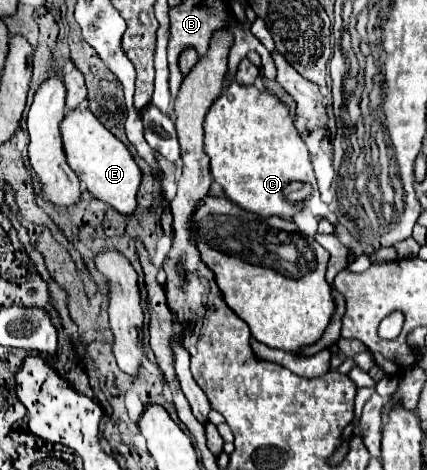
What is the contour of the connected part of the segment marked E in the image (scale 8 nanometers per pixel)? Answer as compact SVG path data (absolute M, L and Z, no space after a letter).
M88 108L70 110L60 124L60 132L68 166L76 172L86 190L94 198L116 208L120 214L134 212L136 190L140 184L140 170L128 148L114 134L110 134Z

